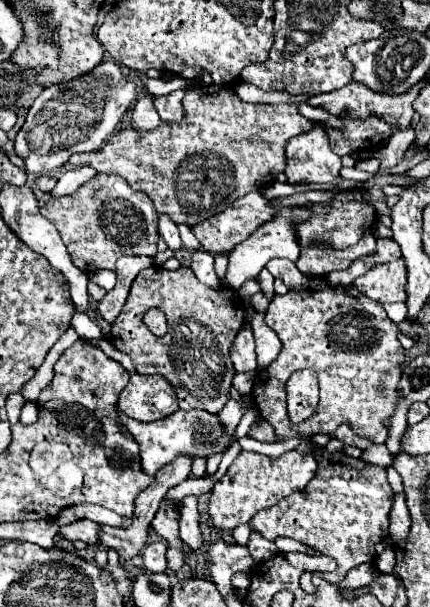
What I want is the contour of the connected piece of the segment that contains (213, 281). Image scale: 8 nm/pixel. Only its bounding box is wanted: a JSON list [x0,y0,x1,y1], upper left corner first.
[189,250,219,286]

